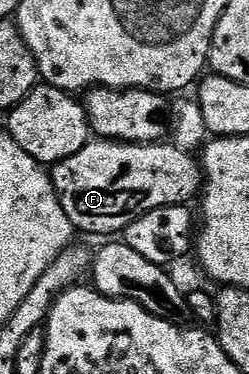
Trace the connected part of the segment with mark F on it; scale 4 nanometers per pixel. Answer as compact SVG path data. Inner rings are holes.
M92 139L77 155L59 162L50 170L49 176L55 184L55 194L59 197L65 215L83 233L122 234L141 215L166 205L187 205L200 196L203 188L203 170L200 162L190 152L179 150L172 143L148 143L136 145L126 141Z

